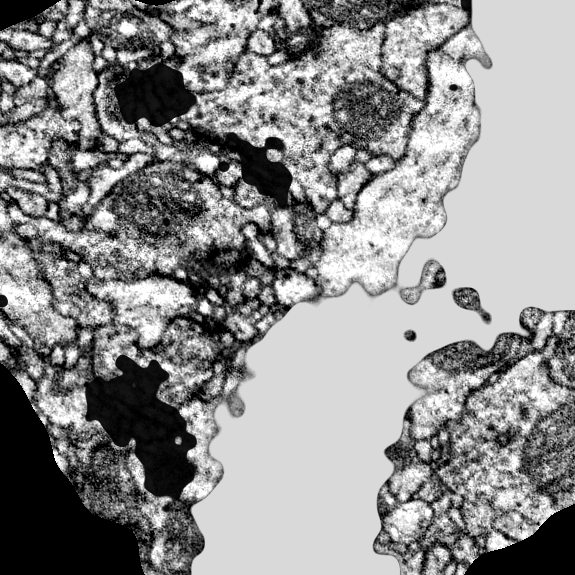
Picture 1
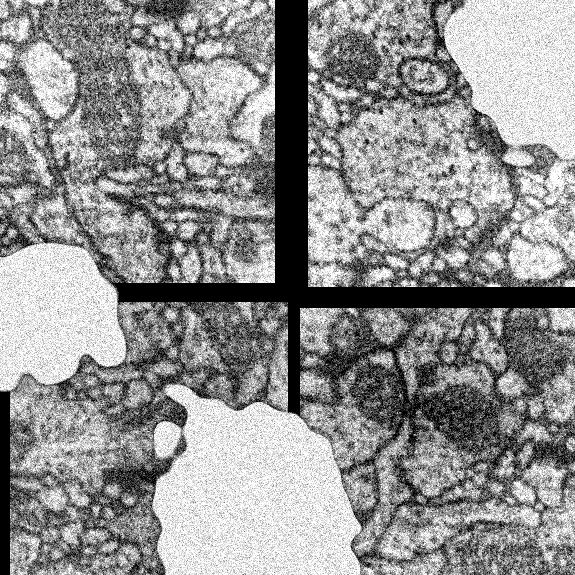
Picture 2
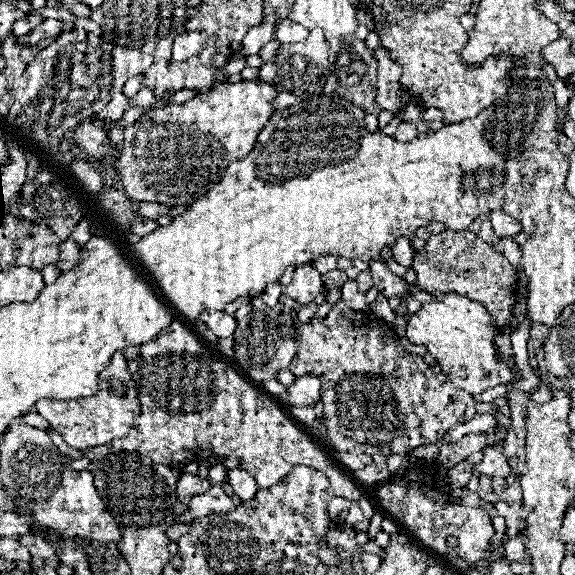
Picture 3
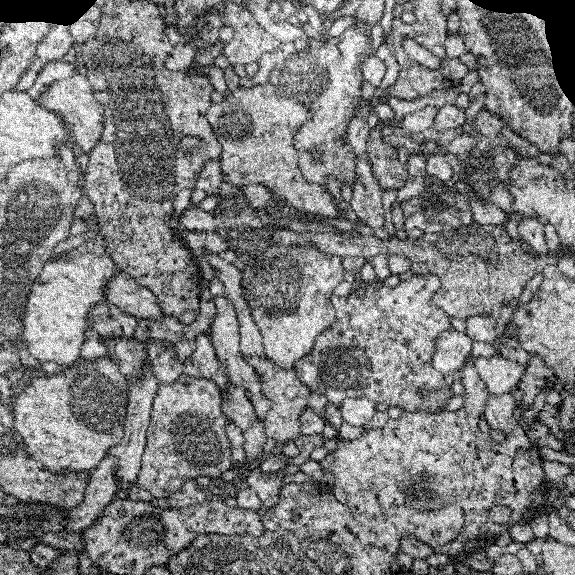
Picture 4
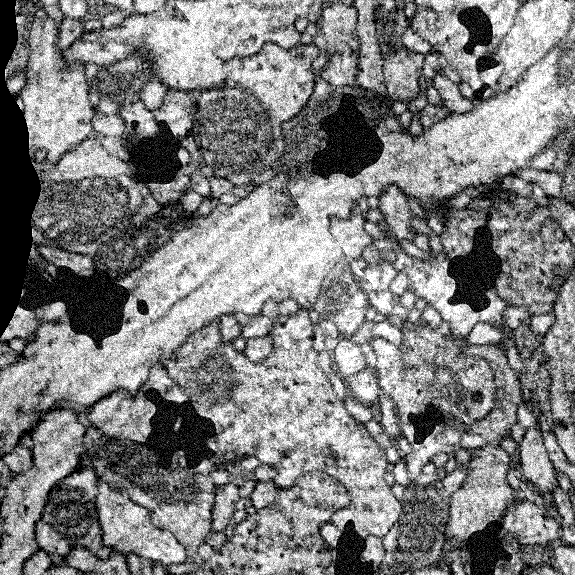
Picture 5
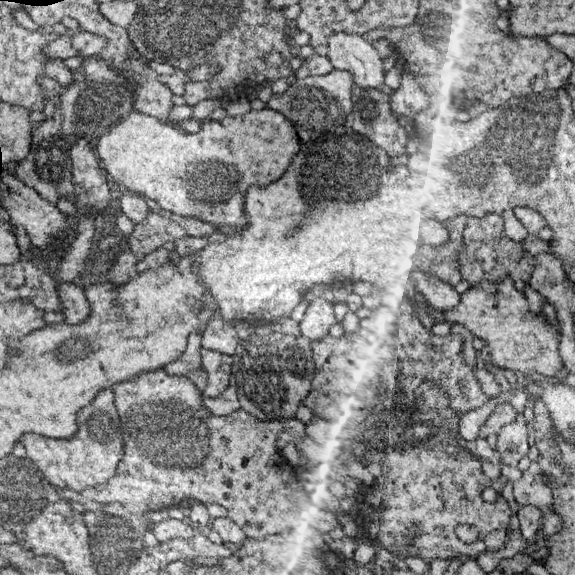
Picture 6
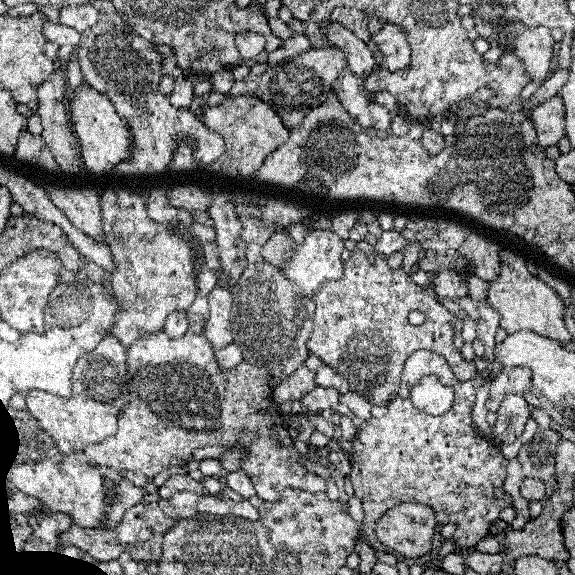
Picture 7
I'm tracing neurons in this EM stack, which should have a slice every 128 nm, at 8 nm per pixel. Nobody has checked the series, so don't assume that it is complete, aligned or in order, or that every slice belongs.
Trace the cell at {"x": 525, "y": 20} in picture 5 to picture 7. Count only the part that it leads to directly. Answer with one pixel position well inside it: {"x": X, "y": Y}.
{"x": 536, "y": 1}

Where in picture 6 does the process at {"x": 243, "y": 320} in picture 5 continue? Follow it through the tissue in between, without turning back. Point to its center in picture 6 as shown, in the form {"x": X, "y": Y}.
{"x": 218, "y": 365}

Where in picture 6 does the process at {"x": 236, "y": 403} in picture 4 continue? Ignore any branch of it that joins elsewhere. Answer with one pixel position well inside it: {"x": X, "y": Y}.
{"x": 226, "y": 405}

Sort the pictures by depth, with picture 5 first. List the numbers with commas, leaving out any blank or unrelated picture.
5, 1, 3, 6, 7, 2, 4

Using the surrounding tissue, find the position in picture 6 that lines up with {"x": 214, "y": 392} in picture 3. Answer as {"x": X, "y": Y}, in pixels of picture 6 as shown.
{"x": 202, "y": 438}

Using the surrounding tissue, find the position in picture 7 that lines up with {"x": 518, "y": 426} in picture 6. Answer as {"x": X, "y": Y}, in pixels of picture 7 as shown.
{"x": 518, "y": 404}

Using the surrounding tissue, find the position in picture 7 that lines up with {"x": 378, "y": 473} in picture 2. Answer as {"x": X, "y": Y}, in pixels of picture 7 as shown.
{"x": 101, "y": 460}

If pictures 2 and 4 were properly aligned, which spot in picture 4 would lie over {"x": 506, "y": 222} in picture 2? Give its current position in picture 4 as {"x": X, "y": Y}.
{"x": 540, "y": 522}

